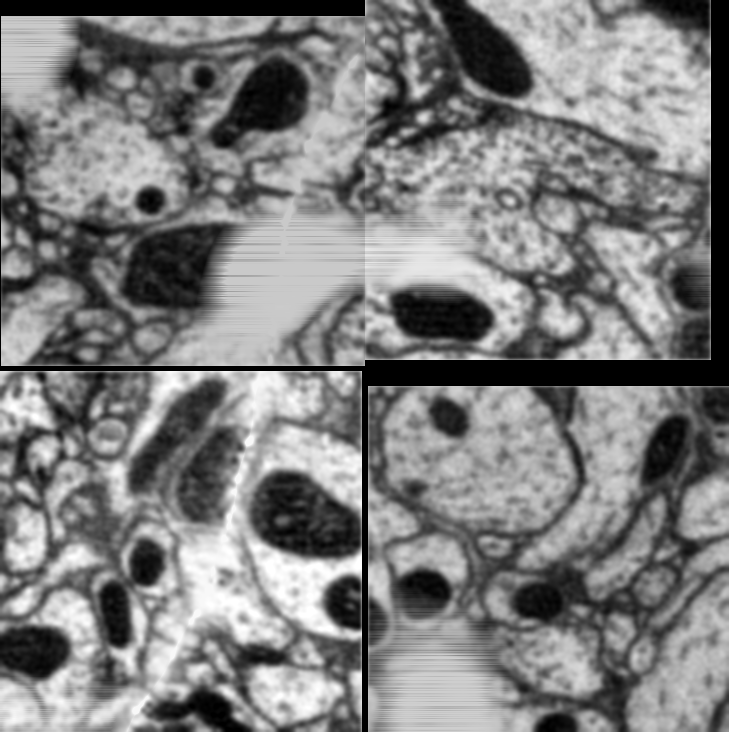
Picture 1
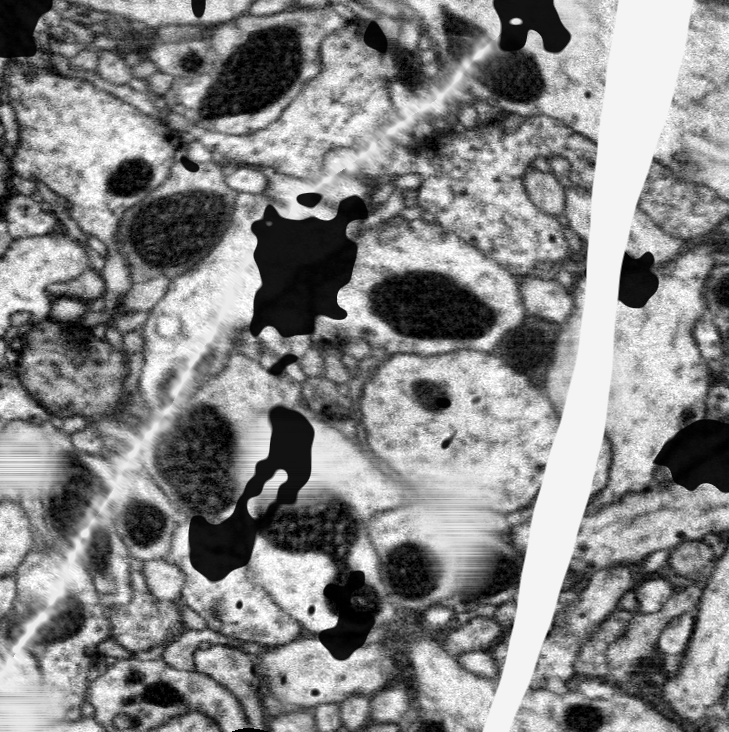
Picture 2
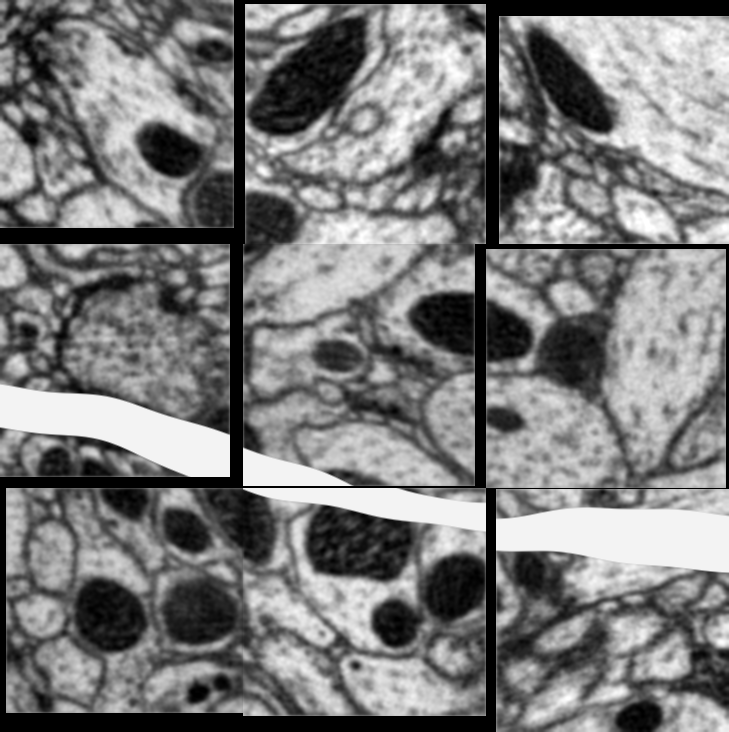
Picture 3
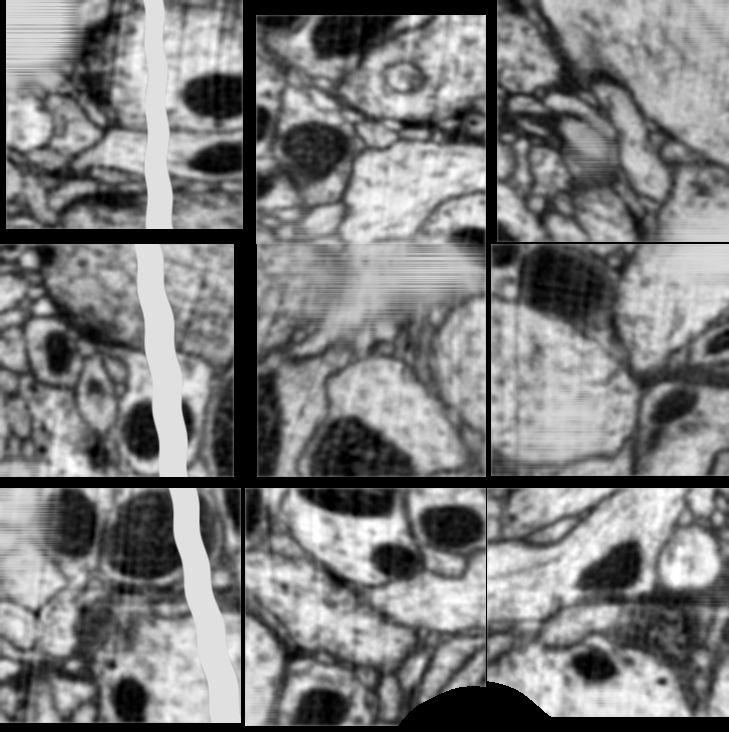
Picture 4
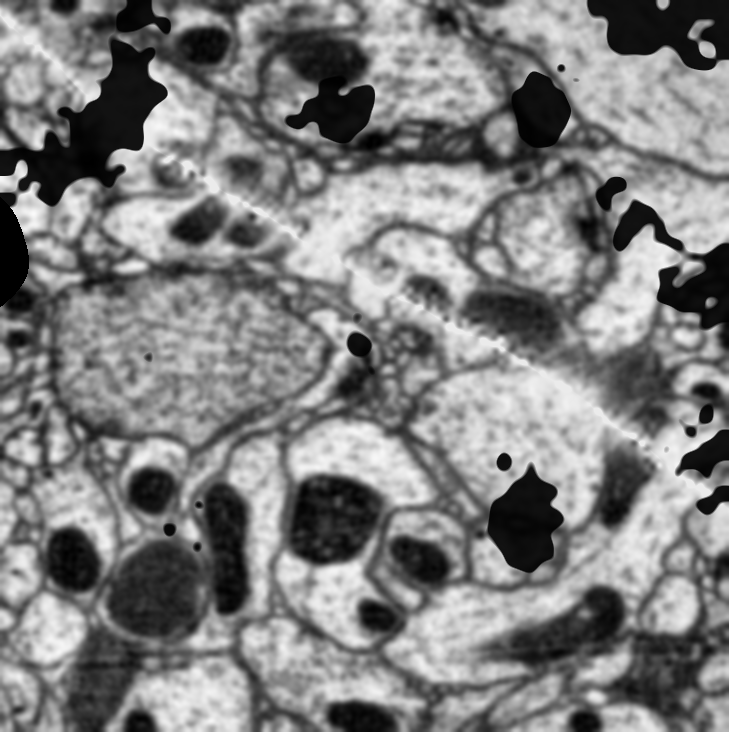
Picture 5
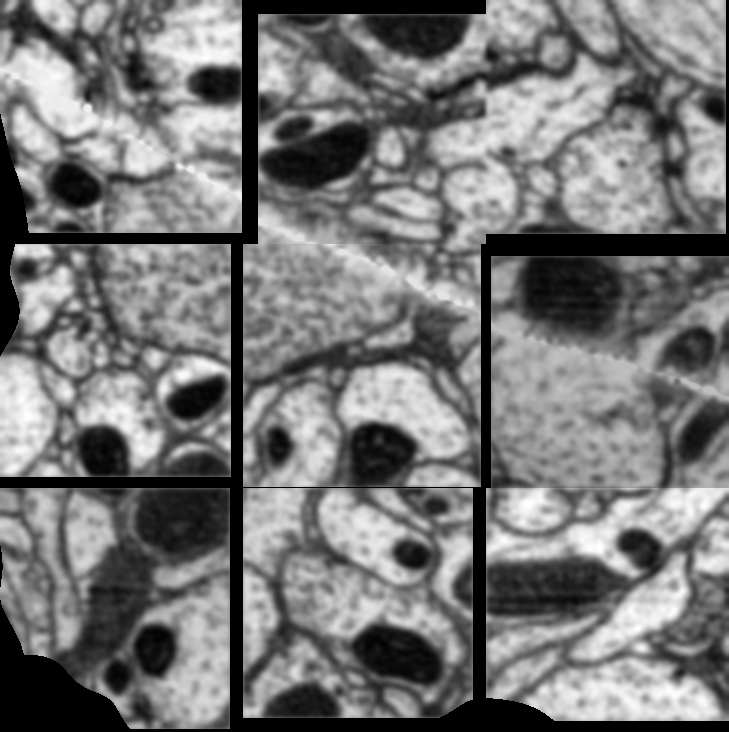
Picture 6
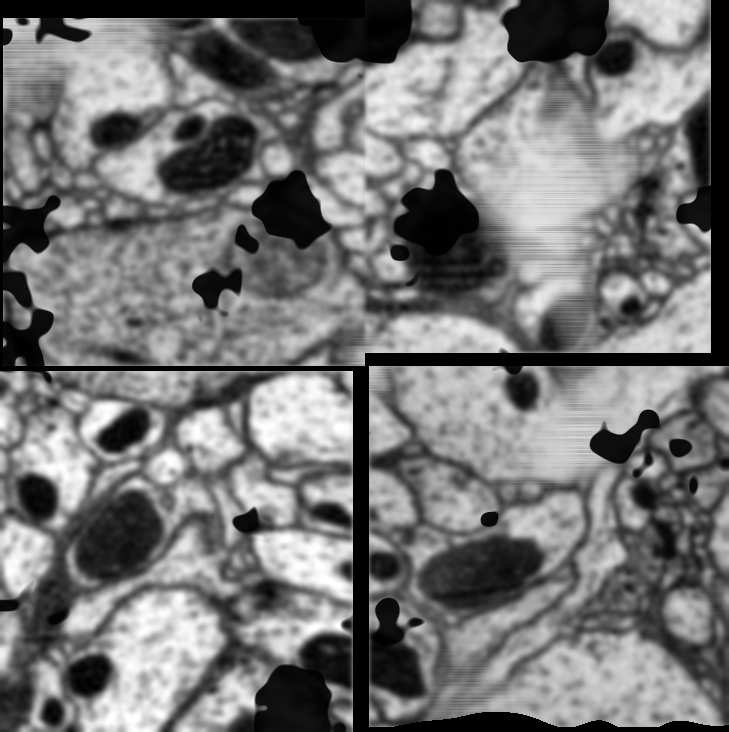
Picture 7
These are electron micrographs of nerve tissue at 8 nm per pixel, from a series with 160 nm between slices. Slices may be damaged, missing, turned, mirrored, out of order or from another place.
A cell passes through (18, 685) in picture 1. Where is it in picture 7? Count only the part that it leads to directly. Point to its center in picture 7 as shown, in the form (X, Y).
(27, 556)

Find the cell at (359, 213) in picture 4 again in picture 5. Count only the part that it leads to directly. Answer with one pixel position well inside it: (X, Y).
(350, 211)

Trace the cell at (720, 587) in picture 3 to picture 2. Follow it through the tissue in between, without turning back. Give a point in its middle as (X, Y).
(651, 595)

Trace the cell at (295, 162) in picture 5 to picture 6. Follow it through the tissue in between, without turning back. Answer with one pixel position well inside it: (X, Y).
(391, 151)

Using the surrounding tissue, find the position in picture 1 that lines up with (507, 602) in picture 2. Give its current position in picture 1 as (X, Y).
(522, 625)

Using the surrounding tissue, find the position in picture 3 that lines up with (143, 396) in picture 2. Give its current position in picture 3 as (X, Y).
(183, 379)

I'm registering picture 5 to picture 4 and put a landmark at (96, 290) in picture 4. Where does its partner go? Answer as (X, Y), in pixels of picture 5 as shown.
(100, 391)

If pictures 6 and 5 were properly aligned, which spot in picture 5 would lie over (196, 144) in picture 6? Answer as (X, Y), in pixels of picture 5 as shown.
(162, 231)

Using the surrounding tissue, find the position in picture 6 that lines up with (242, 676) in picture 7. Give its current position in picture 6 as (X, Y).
(300, 655)

